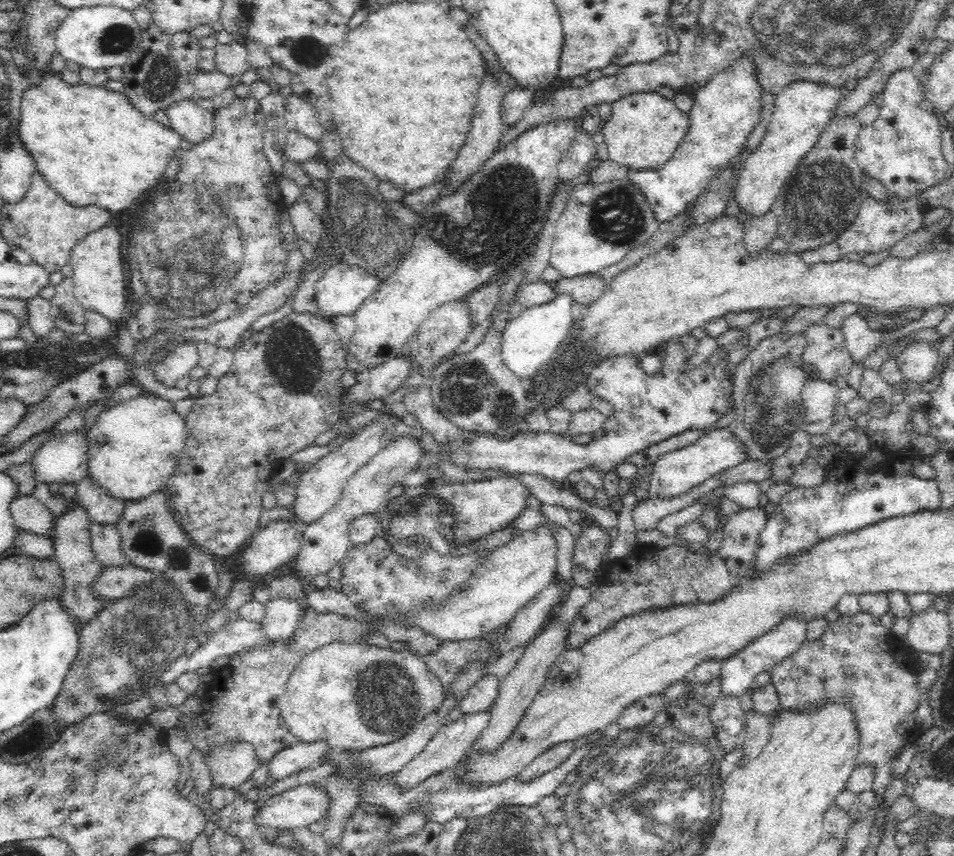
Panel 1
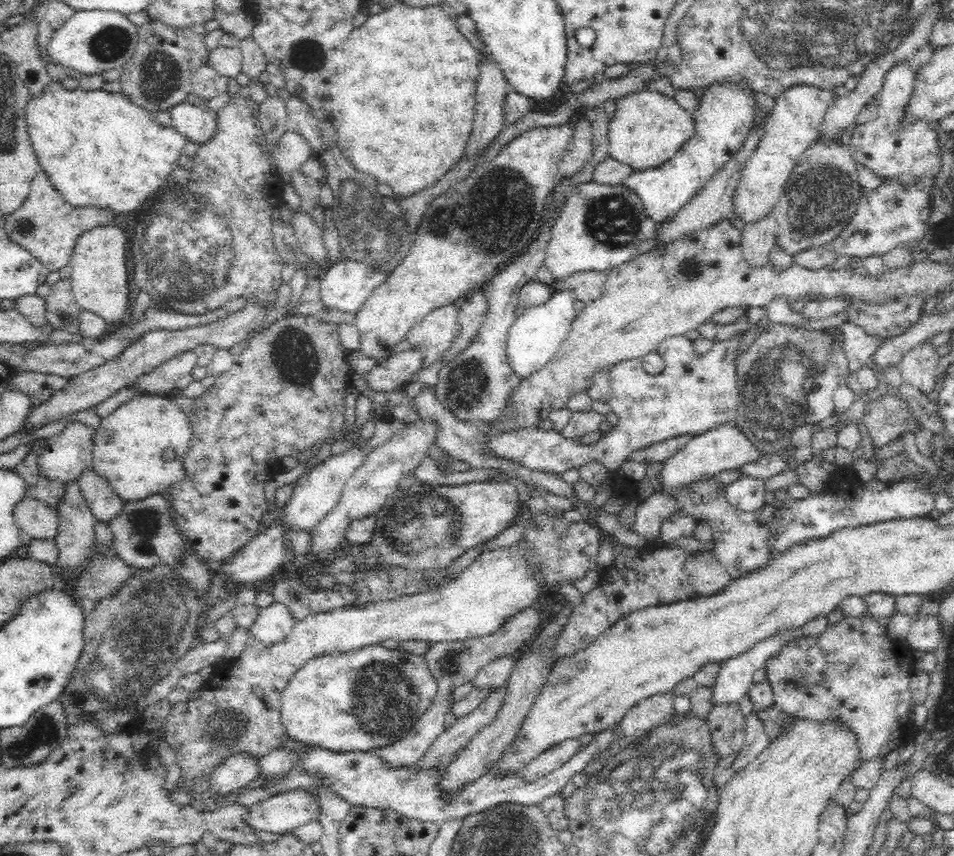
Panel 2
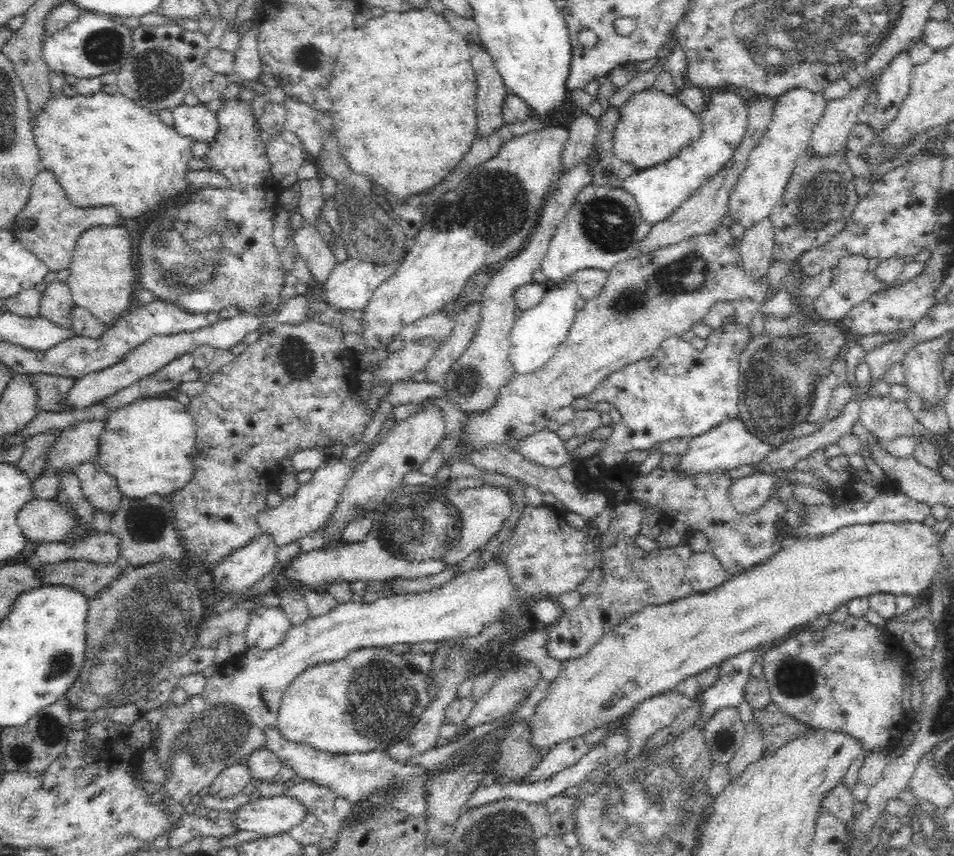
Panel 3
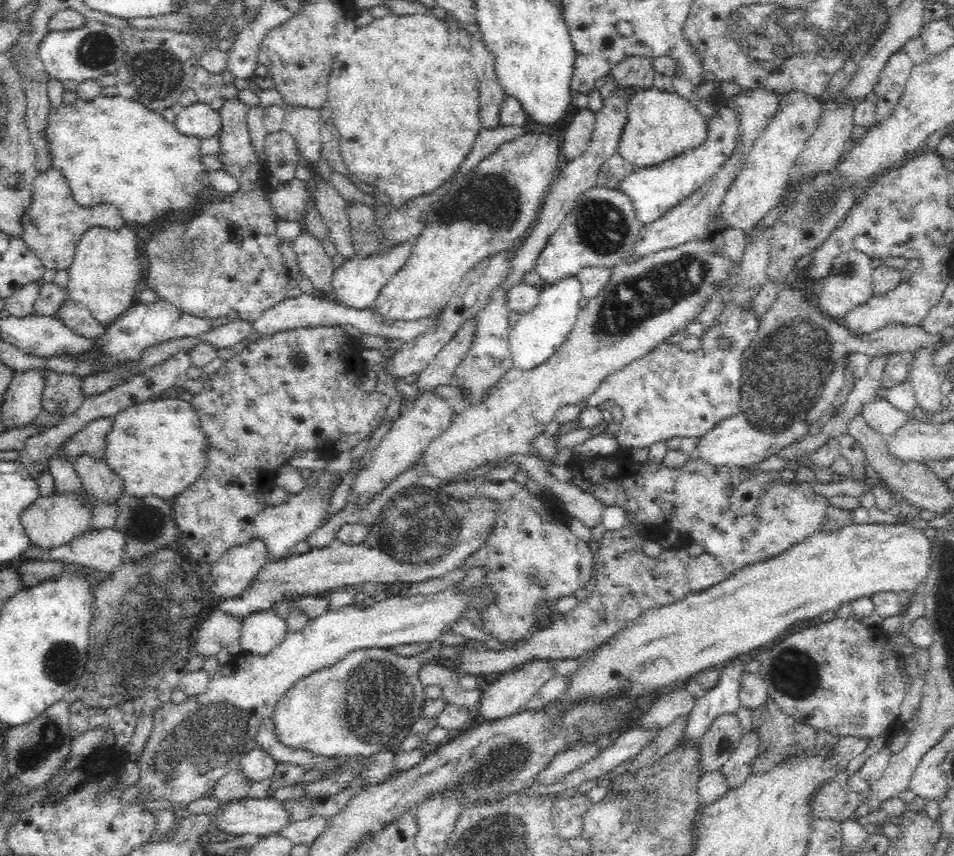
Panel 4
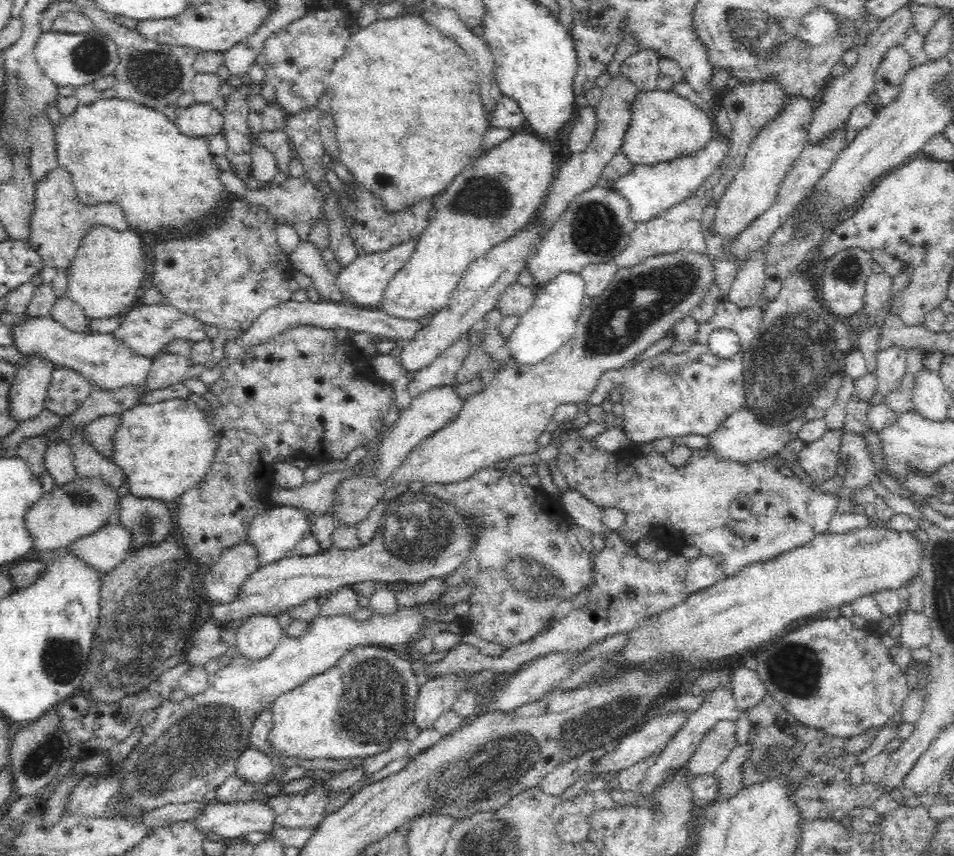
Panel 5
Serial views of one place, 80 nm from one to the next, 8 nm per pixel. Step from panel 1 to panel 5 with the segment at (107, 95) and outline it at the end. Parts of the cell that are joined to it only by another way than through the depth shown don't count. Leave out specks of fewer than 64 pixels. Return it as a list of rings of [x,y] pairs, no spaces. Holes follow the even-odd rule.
[[[117,97],[78,103],[72,114],[61,116],[60,122],[54,124],[53,135],[56,162],[70,175],[77,199],[86,206],[100,202],[118,204],[134,230],[166,231],[167,235],[174,235],[190,222],[213,218],[228,202],[229,195],[217,179],[220,167],[214,163],[205,137],[184,136],[174,122],[155,108]]]

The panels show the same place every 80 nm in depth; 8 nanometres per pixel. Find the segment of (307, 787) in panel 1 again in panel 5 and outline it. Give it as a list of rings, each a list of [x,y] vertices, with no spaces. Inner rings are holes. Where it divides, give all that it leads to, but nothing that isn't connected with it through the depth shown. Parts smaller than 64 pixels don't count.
[[[258,801],[210,802],[198,818],[198,827],[207,834],[214,832],[224,838],[238,838],[250,832],[269,833],[277,828],[272,806]]]

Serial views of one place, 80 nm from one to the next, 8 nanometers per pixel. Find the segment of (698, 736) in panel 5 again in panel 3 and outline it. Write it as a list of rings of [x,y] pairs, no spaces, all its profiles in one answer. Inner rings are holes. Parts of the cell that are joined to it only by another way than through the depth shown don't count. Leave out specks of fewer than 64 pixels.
[[[758,645],[738,656],[726,659],[719,665],[718,680],[714,686],[704,689],[700,697],[703,716],[696,726],[704,726],[714,716],[714,711],[726,707],[737,707],[744,701],[744,688],[752,677],[750,668],[759,662],[764,654],[764,646]]]

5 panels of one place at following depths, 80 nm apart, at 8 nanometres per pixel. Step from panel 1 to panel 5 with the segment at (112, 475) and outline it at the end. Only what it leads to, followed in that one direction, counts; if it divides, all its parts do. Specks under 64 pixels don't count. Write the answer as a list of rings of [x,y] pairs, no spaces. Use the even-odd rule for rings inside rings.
[[[189,398],[140,403],[121,413],[119,422],[112,436],[110,460],[122,471],[132,495],[175,501],[209,471],[218,443],[204,415]]]

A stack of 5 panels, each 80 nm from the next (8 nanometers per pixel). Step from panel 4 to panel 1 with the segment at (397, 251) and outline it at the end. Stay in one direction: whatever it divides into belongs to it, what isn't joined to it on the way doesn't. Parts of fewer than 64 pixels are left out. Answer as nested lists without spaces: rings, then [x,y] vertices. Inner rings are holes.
[[[339,260],[315,284],[316,314],[323,319],[352,316],[382,282],[358,265]]]

